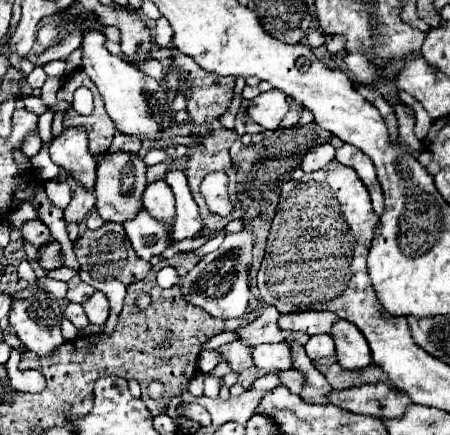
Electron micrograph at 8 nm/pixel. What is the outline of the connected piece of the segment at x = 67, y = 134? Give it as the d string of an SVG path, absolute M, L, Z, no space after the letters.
M82 126L64 128L50 144L50 158L54 164L70 172L76 182L82 182L88 190L94 188L96 160L88 150L88 134Z

